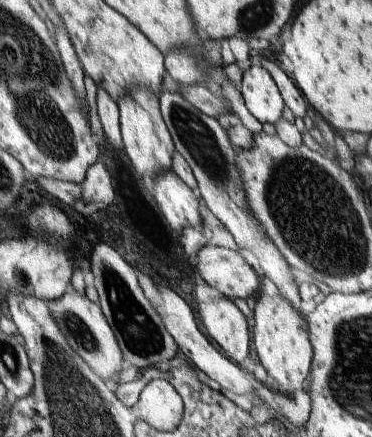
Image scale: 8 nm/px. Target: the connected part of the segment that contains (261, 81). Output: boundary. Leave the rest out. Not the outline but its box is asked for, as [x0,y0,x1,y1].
[241,65,285,125]

